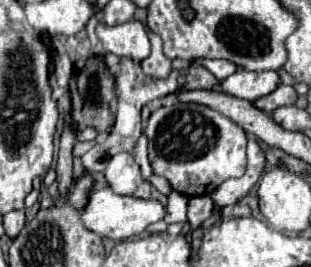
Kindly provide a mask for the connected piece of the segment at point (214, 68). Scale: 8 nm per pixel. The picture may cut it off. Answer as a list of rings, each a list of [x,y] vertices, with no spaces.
[[[197,59],[195,63],[203,65],[205,69],[209,69],[219,81],[227,79],[231,73],[237,71],[237,67],[231,63],[231,61],[225,61],[225,59]]]

